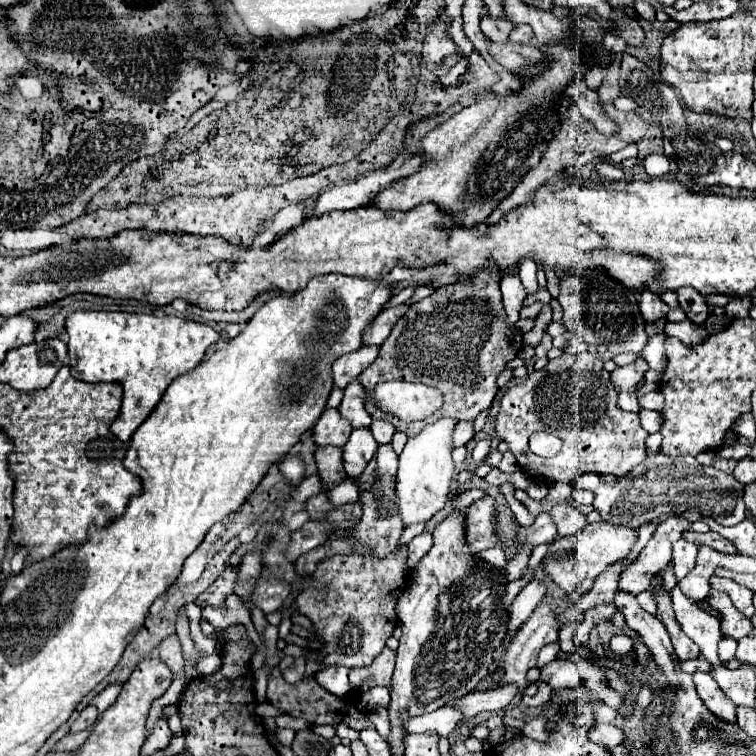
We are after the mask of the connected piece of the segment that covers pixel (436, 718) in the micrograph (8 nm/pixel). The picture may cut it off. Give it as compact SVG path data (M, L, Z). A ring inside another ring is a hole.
M443 706L435 712L409 718L405 722L405 730L407 732L437 732L439 736L449 736L451 728L455 728L459 720L463 720L463 714L459 710Z

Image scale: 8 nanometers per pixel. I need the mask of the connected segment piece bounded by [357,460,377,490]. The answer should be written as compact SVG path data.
M371 460L371 462L367 464L367 468L365 468L365 472L357 478L359 490L365 490L365 488L369 488L369 486L373 484L373 480L375 480L375 468L377 468L377 464L375 464L375 460Z

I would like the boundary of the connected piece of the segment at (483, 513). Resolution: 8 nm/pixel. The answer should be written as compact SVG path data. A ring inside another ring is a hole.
M485 496L467 508L467 542L471 542L471 552L483 552L499 542L497 528L497 502L493 496Z

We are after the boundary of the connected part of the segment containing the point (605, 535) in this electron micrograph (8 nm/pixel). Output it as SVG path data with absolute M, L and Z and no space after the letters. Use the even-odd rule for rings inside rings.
M597 522L587 524L579 536L567 536L559 538L549 546L549 552L545 556L545 570L547 574L569 594L573 602L581 598L581 594L589 592L593 588L595 578L613 562L623 560L629 556L637 542L637 528L631 526L615 526L611 522Z

